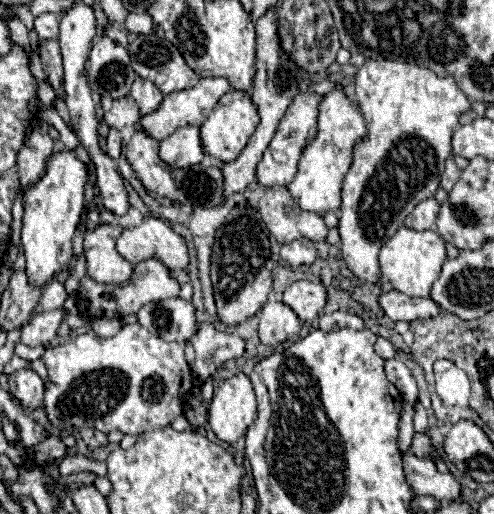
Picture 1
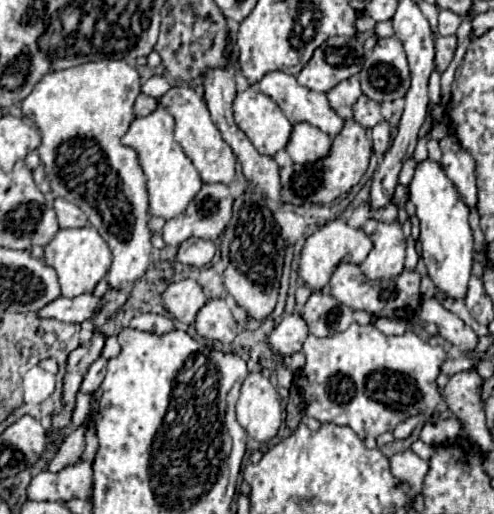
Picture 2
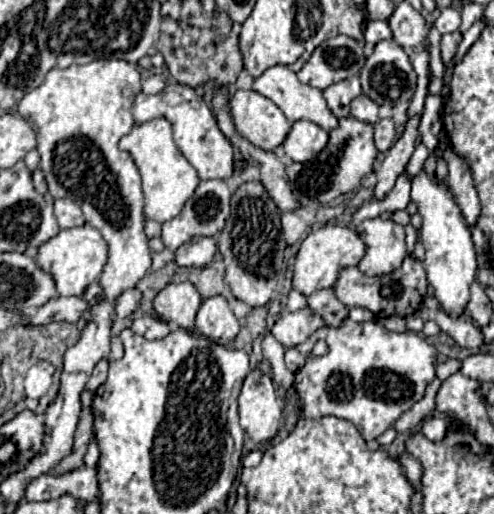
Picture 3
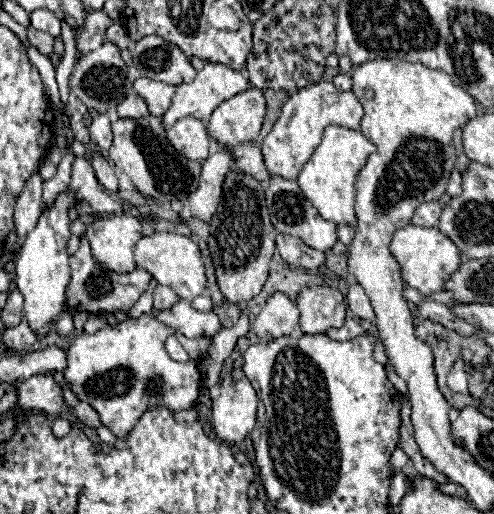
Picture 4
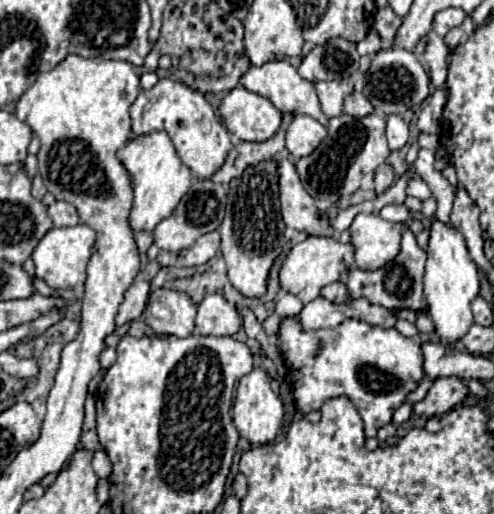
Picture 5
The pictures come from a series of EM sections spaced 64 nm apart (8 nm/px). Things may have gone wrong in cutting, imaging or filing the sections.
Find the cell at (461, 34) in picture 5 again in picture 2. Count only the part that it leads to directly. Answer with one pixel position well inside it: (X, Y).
(445, 47)

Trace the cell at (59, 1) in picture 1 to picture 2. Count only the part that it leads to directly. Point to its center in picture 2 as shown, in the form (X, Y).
(458, 0)

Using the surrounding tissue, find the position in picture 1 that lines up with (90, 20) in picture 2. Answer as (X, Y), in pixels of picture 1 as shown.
(403, 20)

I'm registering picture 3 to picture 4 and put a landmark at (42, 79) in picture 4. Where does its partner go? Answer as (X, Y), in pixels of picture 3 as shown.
(451, 79)

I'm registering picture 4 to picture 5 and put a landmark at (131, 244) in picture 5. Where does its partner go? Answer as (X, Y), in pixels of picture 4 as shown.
(362, 244)

